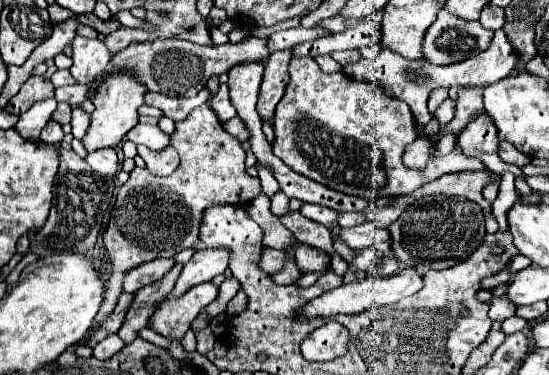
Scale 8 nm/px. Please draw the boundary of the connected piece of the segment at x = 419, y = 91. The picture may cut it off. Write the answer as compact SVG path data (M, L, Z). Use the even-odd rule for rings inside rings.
M498 29L488 45L486 51L470 57L470 59L464 59L460 63L452 63L452 65L434 65L426 59L406 59L390 49L382 49L380 55L372 61L368 59L360 59L358 63L354 65L346 65L344 67L344 73L348 77L354 77L358 81L378 81L378 85L386 91L386 95L390 97L396 97L400 101L406 101L414 113L414 119L420 123L420 125L426 125L430 121L430 113L428 113L428 107L426 107L426 101L432 93L432 89L436 87L444 87L444 89L452 89L452 87L466 87L466 89L474 89L474 87L488 87L488 85L494 85L498 83L500 79L508 77L510 71L514 69L514 49L512 45L508 43L506 35L502 33L502 29Z

